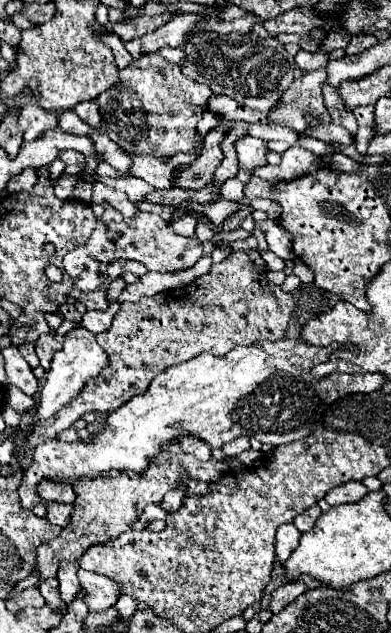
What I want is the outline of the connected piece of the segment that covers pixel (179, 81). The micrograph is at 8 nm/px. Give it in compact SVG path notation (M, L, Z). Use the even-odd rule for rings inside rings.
M149 52L119 70L119 82L101 94L97 104L103 116L103 132L129 156L151 154L163 158L195 150L195 126L211 96L211 88L183 76L179 64L167 62L157 52Z

